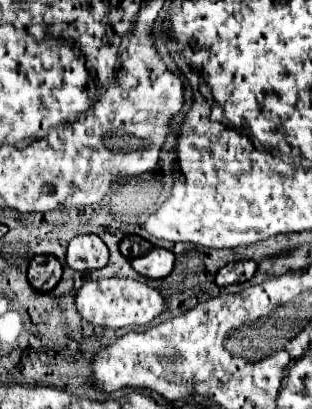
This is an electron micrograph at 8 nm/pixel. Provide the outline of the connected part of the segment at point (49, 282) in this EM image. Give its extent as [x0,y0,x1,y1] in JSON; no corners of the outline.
[29,254,63,292]

